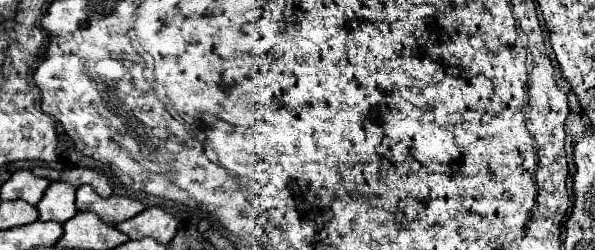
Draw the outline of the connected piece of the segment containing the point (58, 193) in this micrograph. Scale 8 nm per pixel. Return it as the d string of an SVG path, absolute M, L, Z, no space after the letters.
M64 181L50 183L50 187L44 193L44 197L36 205L38 215L40 215L38 219L40 221L60 221L60 223L66 223L76 213L74 191L76 189L72 185L68 185L68 183L64 183Z

